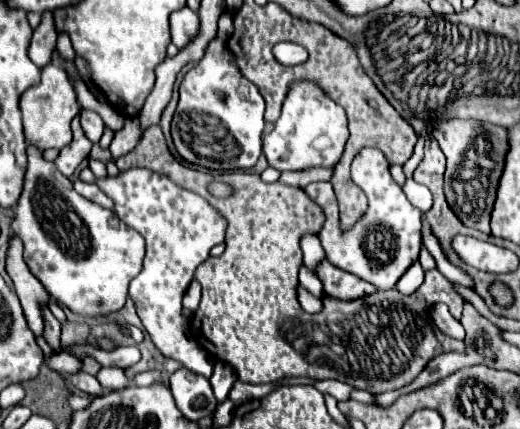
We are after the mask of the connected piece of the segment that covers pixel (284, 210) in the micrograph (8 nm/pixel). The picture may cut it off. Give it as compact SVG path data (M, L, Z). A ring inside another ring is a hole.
M151 126L143 134L141 142L129 154L117 158L115 164L121 172L129 168L149 168L153 172L161 172L163 176L169 176L169 180L177 182L181 188L197 192L209 204L213 204L221 214L225 214L227 224L229 224L225 252L219 258L205 260L195 272L195 278L203 286L203 298L189 326L195 340L201 342L201 346L211 356L215 356L217 360L233 368L237 380L247 382L247 384L267 384L267 382L281 380L283 376L285 378L323 376L323 378L335 378L335 380L347 382L353 388L363 388L367 392L381 394L381 392L397 390L397 388L403 388L405 384L411 384L433 356L441 352L464 353L466 351L464 341L439 334L439 330L433 326L429 318L429 306L437 302L445 302L449 312L457 320L460 320L463 312L464 301L451 290L451 284L437 270L427 272L425 282L411 296L399 294L397 288L377 290L373 294L373 310L323 310L319 314L303 312L297 300L297 286L299 286L297 274L303 264L301 238L305 234L317 236L321 232L321 224L325 222L325 214L321 212L321 208L317 208L317 204L313 204L313 200L309 200L309 196L305 196L303 190L285 186L281 182L265 184L257 174L238 174L233 171L214 175L210 172L189 170L171 156L159 126ZM213 181L229 184L233 188L233 194L225 198L213 196L207 190L209 182Z

